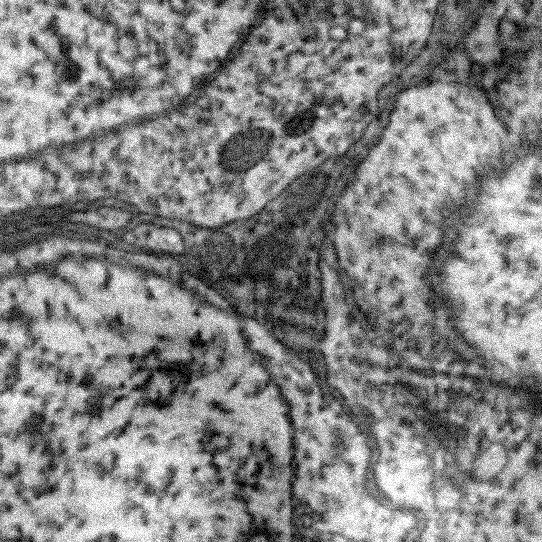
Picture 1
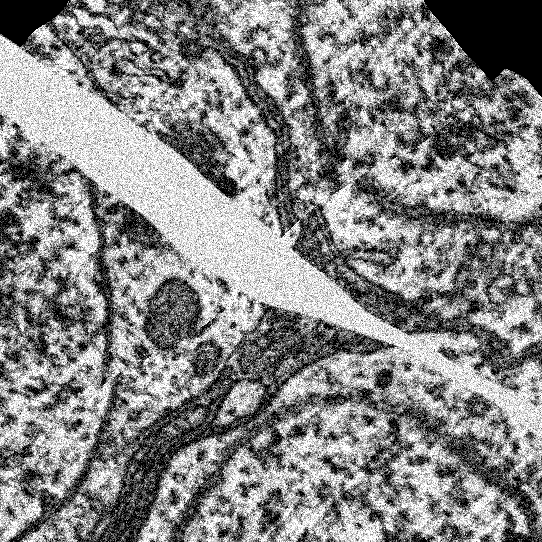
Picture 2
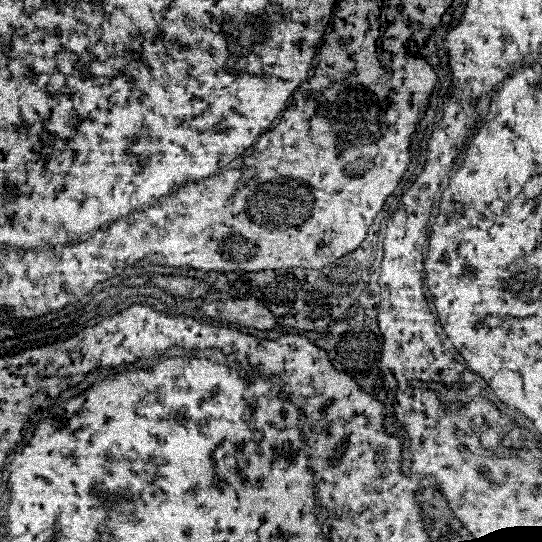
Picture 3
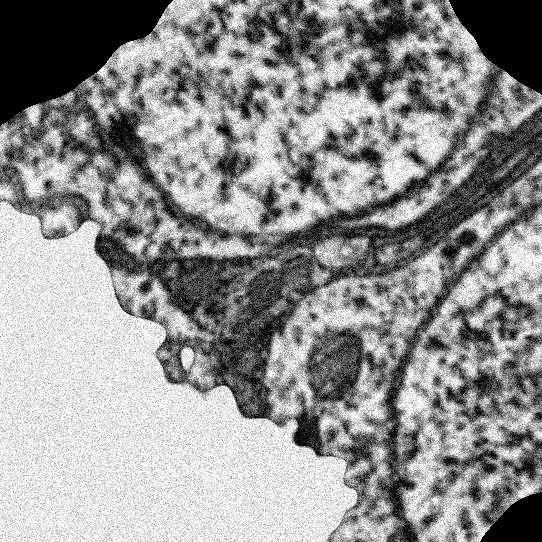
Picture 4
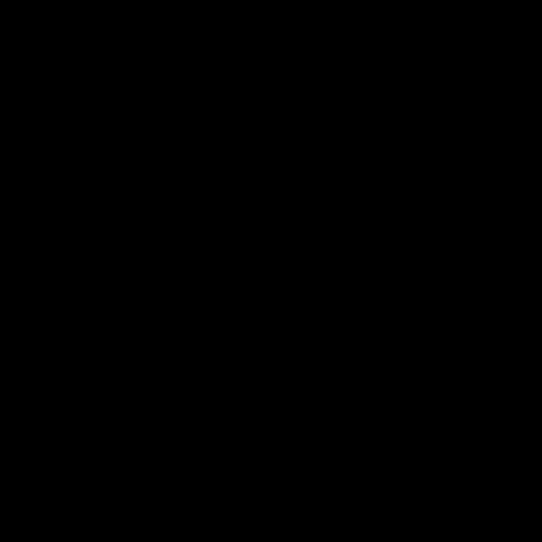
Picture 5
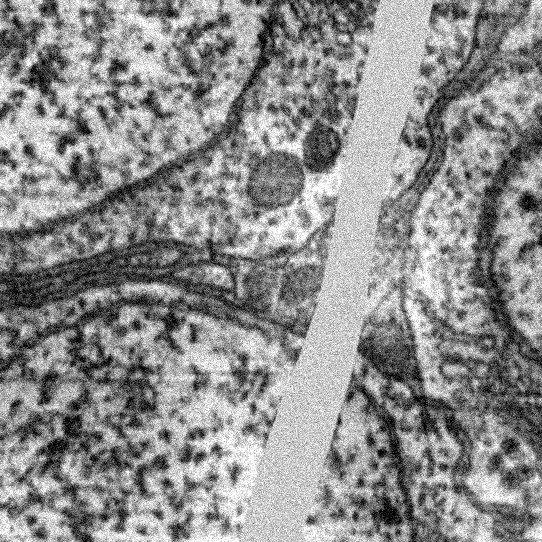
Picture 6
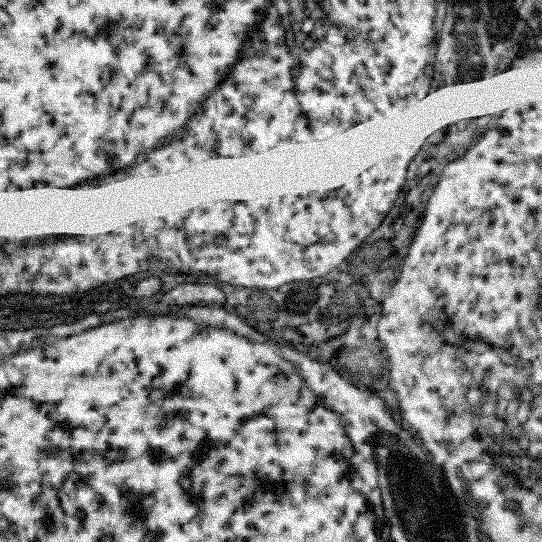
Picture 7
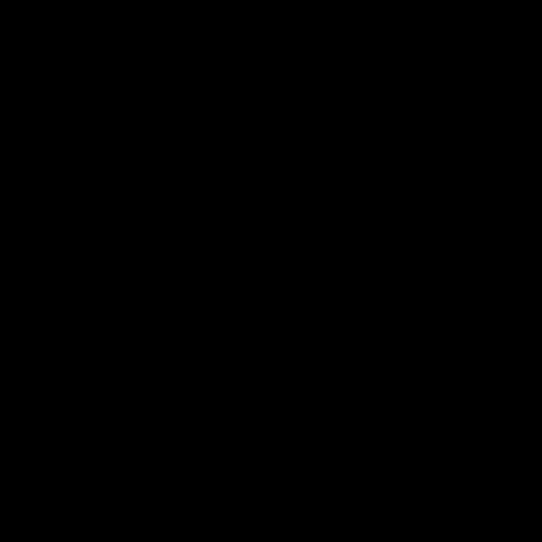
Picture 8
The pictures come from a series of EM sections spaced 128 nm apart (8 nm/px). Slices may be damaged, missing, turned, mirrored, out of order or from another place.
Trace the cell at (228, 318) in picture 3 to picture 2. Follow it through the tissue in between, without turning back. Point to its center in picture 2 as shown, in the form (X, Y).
(242, 399)

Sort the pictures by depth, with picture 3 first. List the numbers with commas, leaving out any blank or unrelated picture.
3, 2, 4, 6, 1, 7

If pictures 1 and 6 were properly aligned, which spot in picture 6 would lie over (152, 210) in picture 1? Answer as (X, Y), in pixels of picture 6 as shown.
(200, 240)

